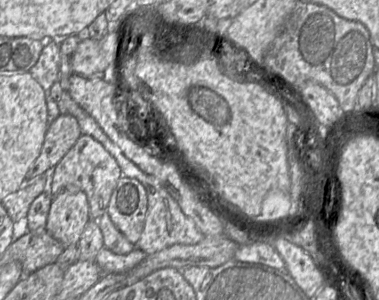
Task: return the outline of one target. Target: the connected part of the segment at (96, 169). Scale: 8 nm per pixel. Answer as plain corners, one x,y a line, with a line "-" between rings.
81,134
74,146
60,162
43,175
50,175
49,193
54,197
68,187
77,187
85,192
90,209
90,220
107,213
109,201
122,171
116,160
101,143
93,137

